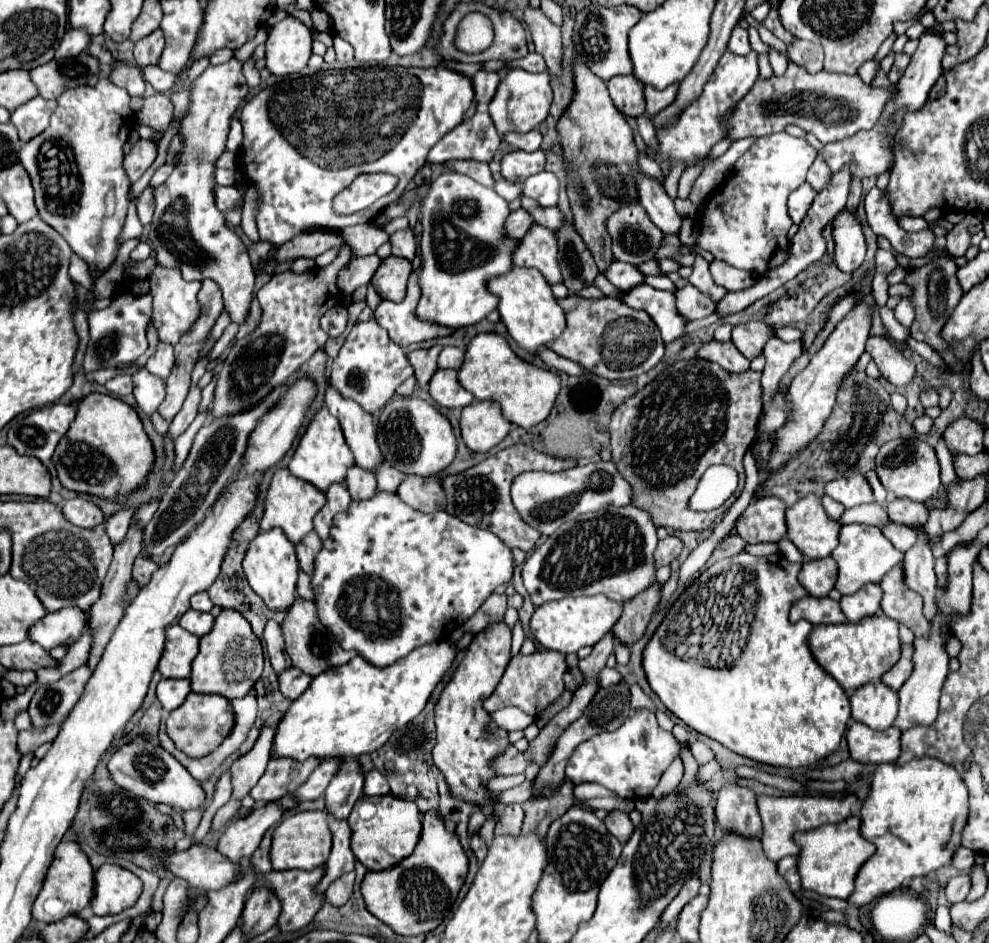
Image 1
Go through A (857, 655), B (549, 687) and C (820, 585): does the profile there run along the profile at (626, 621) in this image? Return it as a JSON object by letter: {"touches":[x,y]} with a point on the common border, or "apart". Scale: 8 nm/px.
{"A":"apart","B":"apart","C":"apart"}

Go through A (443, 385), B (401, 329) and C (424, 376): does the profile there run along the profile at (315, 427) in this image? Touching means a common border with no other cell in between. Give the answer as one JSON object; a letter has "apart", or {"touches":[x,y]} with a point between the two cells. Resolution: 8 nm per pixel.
{"A":"apart","B":"apart","C":"apart"}

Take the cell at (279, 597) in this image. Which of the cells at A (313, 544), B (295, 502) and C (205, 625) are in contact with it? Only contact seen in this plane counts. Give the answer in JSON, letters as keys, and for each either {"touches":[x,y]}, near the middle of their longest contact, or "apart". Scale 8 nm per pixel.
{"A":{"touches":[297,557]},"B":{"touches":[282,532]},"C":"apart"}

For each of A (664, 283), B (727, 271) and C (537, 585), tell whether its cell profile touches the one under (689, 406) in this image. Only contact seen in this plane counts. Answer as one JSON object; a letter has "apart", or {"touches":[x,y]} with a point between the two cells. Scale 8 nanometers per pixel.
{"A":"apart","B":"apart","C":{"touches":[647,511]}}

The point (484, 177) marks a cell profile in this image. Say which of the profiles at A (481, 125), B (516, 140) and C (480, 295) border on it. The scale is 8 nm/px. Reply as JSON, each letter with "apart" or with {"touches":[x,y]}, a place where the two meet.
{"A":{"touches":[467,159]},"B":"apart","C":{"touches":[470,178]}}

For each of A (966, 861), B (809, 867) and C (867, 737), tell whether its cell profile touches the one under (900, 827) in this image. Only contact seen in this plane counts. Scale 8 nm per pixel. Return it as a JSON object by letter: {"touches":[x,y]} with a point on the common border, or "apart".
{"A":{"touches":[952,856]},"B":{"touches":[868,857]},"C":{"touches":[885,763]}}

